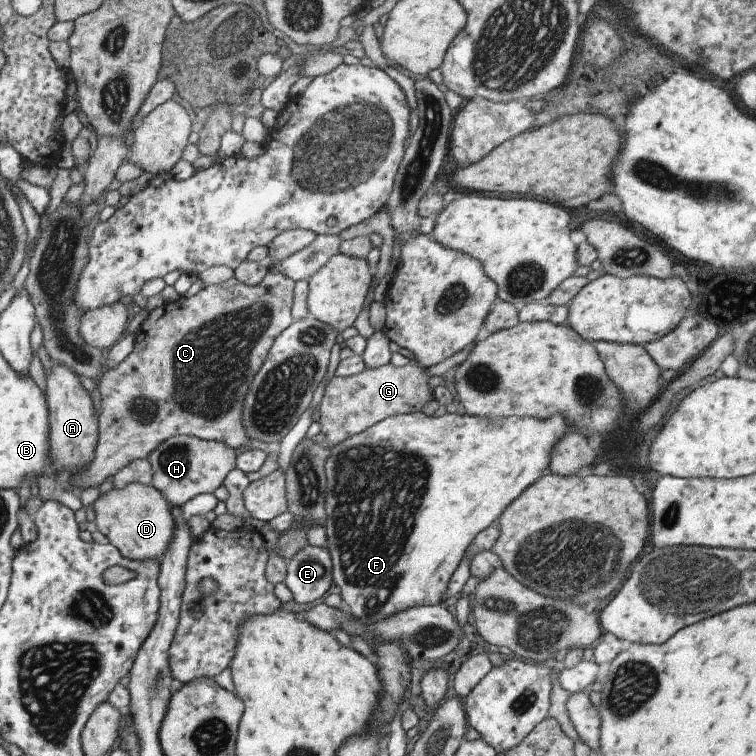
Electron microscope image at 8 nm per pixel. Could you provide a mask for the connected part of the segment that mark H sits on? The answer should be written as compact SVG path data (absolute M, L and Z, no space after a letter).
M170 436L152 450L146 460L151 468L150 485L171 506L183 506L187 500L203 493L213 493L222 486L225 475L235 469L235 452L217 440L203 440L194 436Z

